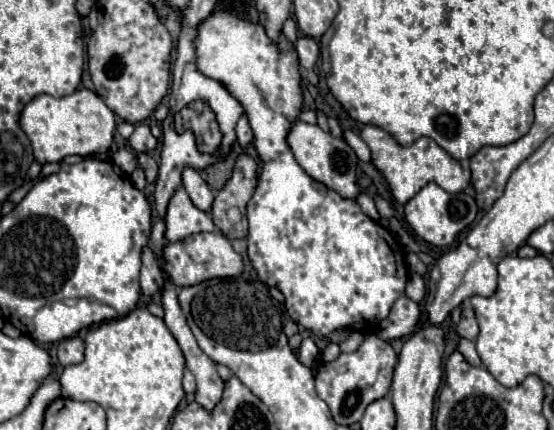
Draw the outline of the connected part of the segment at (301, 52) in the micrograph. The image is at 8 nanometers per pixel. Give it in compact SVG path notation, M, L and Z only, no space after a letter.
M300 37L296 41L296 53L298 53L298 61L300 61L300 67L306 69L308 73L308 81L312 85L318 85L318 75L314 73L314 65L318 61L318 43L312 39L312 37Z

